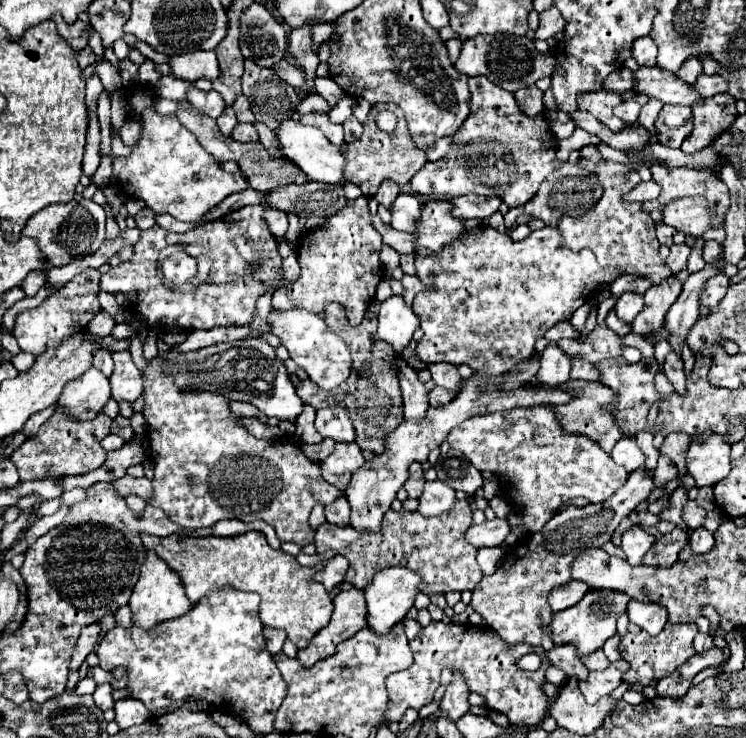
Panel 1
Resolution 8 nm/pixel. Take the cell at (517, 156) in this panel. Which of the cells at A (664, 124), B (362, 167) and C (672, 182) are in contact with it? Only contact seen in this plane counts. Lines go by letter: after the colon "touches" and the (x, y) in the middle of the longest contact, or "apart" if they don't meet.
A: apart
B: touches (416, 172)
C: apart

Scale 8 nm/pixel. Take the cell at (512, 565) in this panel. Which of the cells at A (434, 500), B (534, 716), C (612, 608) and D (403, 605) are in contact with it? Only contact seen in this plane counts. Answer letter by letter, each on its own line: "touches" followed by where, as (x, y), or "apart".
A: apart
B: touches (516, 642)
C: touches (548, 632)
D: apart

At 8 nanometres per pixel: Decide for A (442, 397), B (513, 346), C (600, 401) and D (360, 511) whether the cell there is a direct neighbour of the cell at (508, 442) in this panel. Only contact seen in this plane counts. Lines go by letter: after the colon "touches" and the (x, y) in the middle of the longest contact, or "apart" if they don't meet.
A: apart
B: apart
C: touches (577, 433)
D: touches (496, 412)

